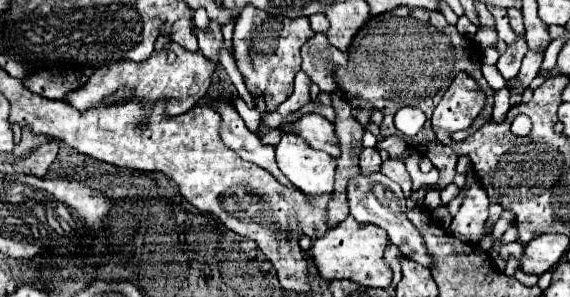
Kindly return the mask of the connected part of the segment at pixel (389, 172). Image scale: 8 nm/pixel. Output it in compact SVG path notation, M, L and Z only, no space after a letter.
M383 165L381 173L387 175L389 179L393 179L395 183L399 183L399 187L403 189L407 199L411 197L411 177L409 177L405 165Z

